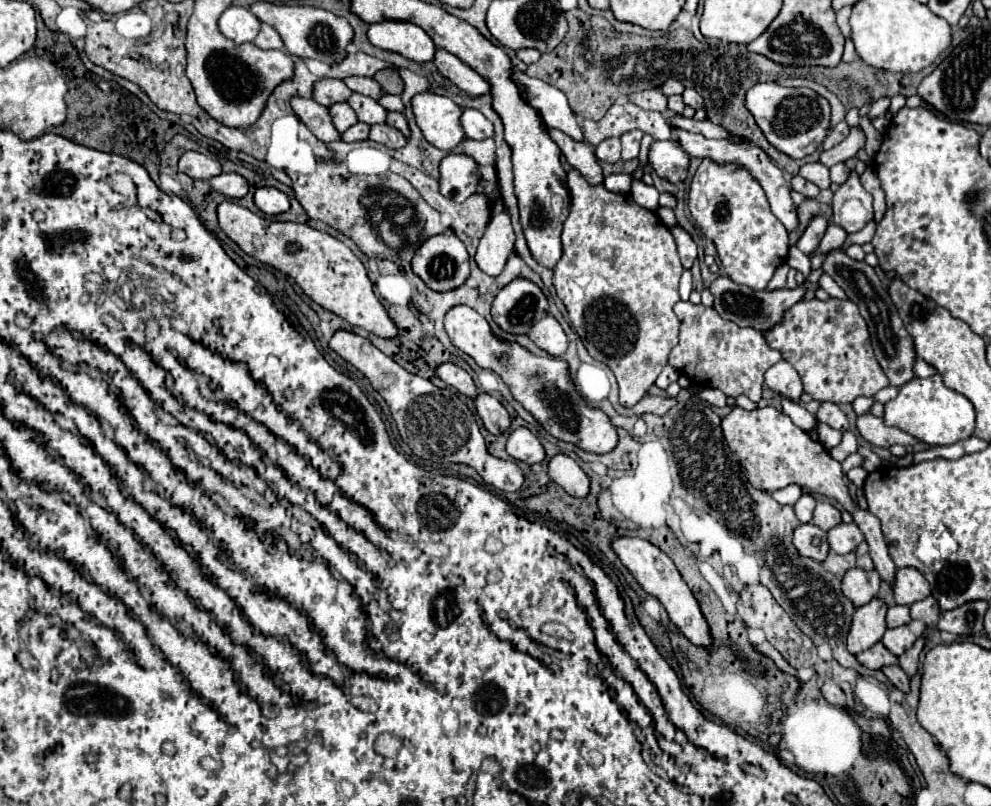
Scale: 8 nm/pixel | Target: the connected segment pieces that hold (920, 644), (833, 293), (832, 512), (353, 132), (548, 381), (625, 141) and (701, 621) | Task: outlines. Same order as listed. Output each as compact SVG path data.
M918 637L916 643L898 657L898 665L904 669L904 673L906 673L908 677L916 675L916 671L918 671L918 655L920 655L920 651L924 649L926 641L928 641L926 637Z
M824 273L818 280L819 286L822 287L831 297L836 297L839 299L847 299L844 291L838 287L838 284L830 277Z
M820 501L814 509L814 519L812 519L814 525L818 525L822 531L830 531L832 527L840 525L842 519L840 519L840 511L828 503L828 501Z
M354 123L350 129L346 129L342 133L342 139L344 141L360 141L360 139L368 139L368 131L370 131L370 125L366 123Z
M456 305L446 313L444 319L446 333L454 347L470 355L478 367L492 369L502 377L502 381L512 391L514 399L556 439L574 443L590 453L608 453L616 447L618 435L616 427L602 409L588 407L588 403L576 391L574 381L570 379L570 367L560 357L538 357L520 343L508 343L498 339L488 321L476 313L472 307Z
M632 131L632 133L624 133L624 135L620 137L620 141L622 141L622 159L624 159L624 161L638 157L642 135L644 135L644 133L640 133L640 131Z
M618 537L612 543L614 551L618 553L620 561L630 569L630 573L636 577L636 581L642 585L642 589L654 597L660 599L660 603L664 605L670 621L696 645L702 649L712 649L712 633L710 633L710 625L706 621L706 617L702 615L700 603L696 601L696 597L692 595L690 587L686 585L686 581L682 579L680 571L676 569L674 561L656 545L652 545L650 541L644 539L634 539L634 537Z

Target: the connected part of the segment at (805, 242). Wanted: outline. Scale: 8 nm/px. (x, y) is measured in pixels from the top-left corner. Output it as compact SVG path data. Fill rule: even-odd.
M820 215L812 217L810 223L808 223L808 227L804 229L802 237L798 239L796 247L798 247L800 251L804 251L806 255L812 253L812 251L818 247L820 239L822 239L822 235L824 235L824 231L826 231L826 227L828 227L828 221L826 221L824 217L820 217Z

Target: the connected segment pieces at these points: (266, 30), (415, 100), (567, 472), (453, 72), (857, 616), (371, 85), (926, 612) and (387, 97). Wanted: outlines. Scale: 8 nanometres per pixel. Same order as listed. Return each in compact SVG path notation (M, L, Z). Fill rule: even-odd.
M262 23L262 29L260 33L256 35L254 39L254 45L258 45L260 49L282 49L284 43L282 43L282 37L278 35L278 31L266 23Z
M430 91L418 93L412 97L412 111L424 139L434 147L450 151L464 139L460 127L462 109L450 97Z
M556 455L548 463L548 475L554 483L564 487L564 491L572 497L584 499L590 493L590 479L582 471L582 467L570 459L568 455Z
M440 47L436 49L434 65L440 71L440 75L450 79L458 89L466 91L468 95L476 97L476 95L484 95L490 91L488 81L484 81L474 69L464 65L456 55L448 53L446 49L440 49Z
M874 597L870 603L856 609L852 617L852 627L848 633L848 651L860 653L872 647L876 641L882 639L886 631L886 609L888 605Z
M346 77L346 79L342 79L342 81L344 81L346 87L350 87L352 91L362 93L362 95L368 95L368 97L372 97L372 99L380 97L380 93L382 93L380 85L378 85L374 79L370 79L370 77Z
M926 597L922 601L916 601L910 607L910 615L912 619L922 619L926 625L934 627L936 621L940 619L940 609L938 609L938 601L934 597Z
M382 93L382 97L378 99L378 103L380 103L386 111L404 111L404 105L402 105L402 101L400 101L400 95Z

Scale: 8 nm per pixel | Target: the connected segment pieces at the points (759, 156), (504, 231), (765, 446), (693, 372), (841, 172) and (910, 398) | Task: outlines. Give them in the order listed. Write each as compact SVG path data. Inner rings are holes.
M674 129L674 139L678 139L680 147L684 147L684 151L692 157L700 157L700 159L712 159L714 163L718 165L726 165L726 163L734 163L742 169L746 169L764 189L768 201L770 201L770 207L772 207L772 213L784 223L784 227L788 231L792 231L798 223L798 217L796 217L796 205L790 197L790 187L782 175L782 171L774 165L774 161L764 153L764 149L760 149L758 145L754 145L752 141L740 141L740 139L706 139L704 135L694 135L694 133L688 133L688 131L682 131L682 129Z
M502 209L490 217L488 229L480 239L474 259L476 259L476 265L486 275L498 277L512 253L514 253L514 231L510 225L508 211Z
M770 405L756 407L752 411L746 411L742 407L734 407L720 421L720 427L724 431L724 439L730 447L730 451L734 455L738 455L742 471L746 473L748 481L756 489L774 493L774 491L788 487L788 485L800 485L802 489L806 489L810 493L820 493L820 495L832 497L838 503L842 503L842 507L854 517L854 523L864 533L864 539L870 545L870 555L876 565L876 571L880 573L882 579L894 583L896 565L888 555L888 545L884 541L880 521L870 511L860 509L858 503L852 501L848 485L844 483L844 471L842 471L840 463L830 457L830 453L824 449L824 445L820 441L812 439L810 433L796 427L786 413L782 413Z
M678 301L674 311L680 319L680 341L670 351L668 363L696 385L720 389L728 397L746 395L750 401L758 403L762 399L766 369L782 359L776 349L768 347L762 333L726 321L714 311L714 307L704 307L702 303L694 305L690 301Z
M836 163L830 167L830 177L834 183L842 185L846 179L848 179L848 167L844 163Z
M936 373L926 379L914 377L900 387L896 399L884 405L884 423L898 427L928 445L954 445L974 433L974 405L960 393L948 389Z

